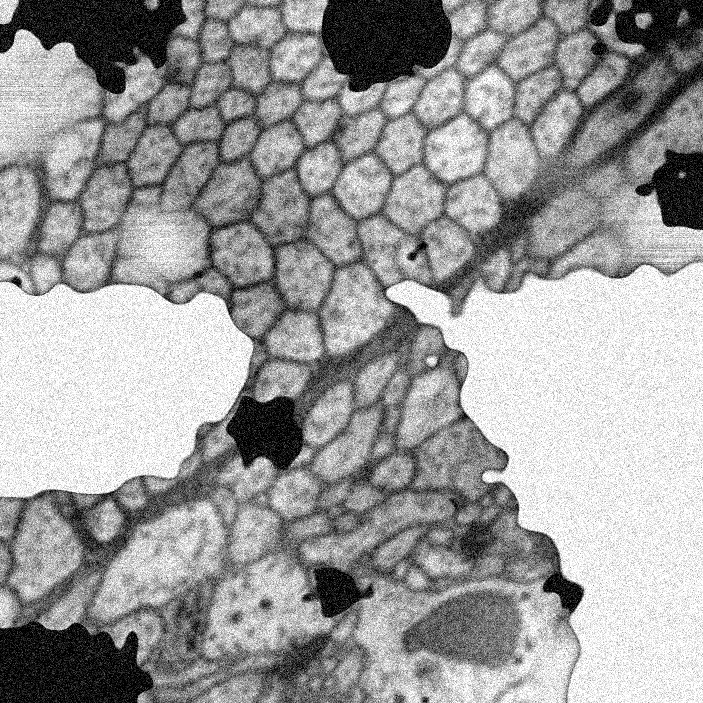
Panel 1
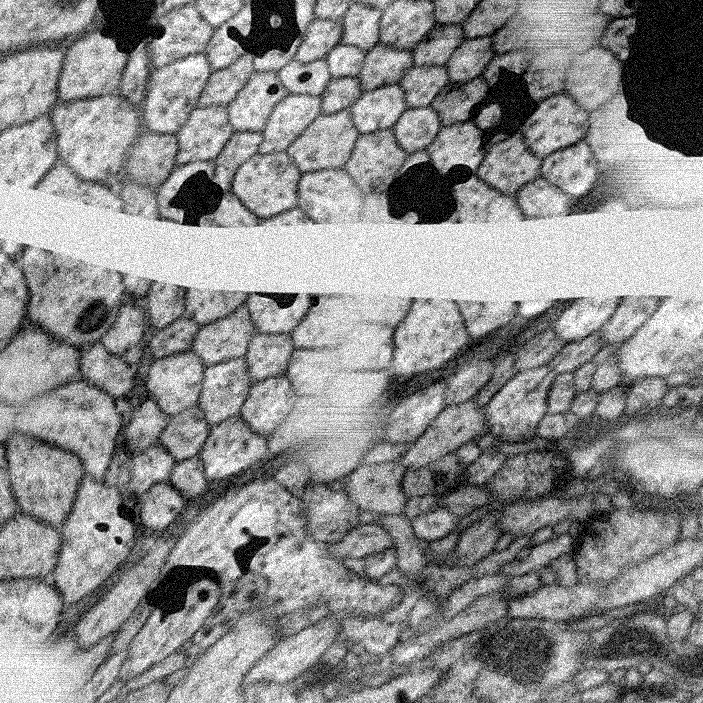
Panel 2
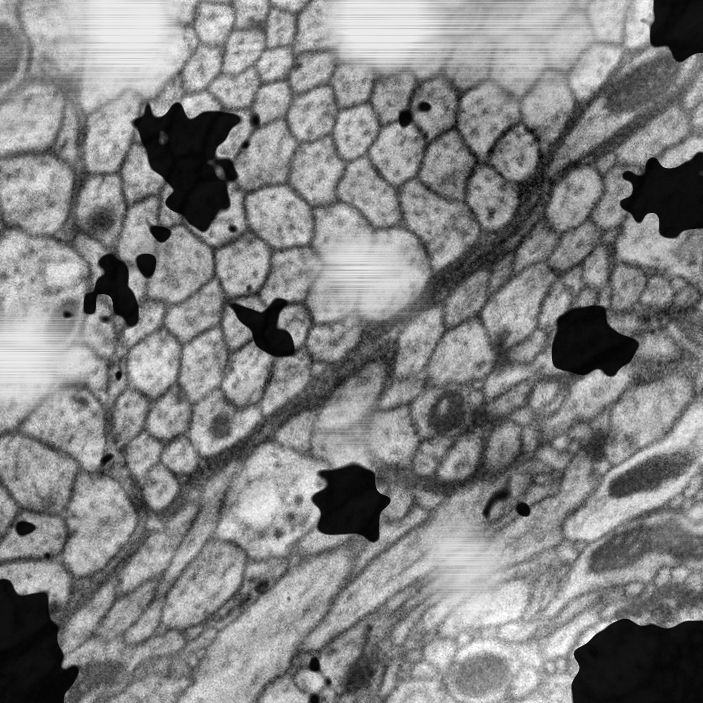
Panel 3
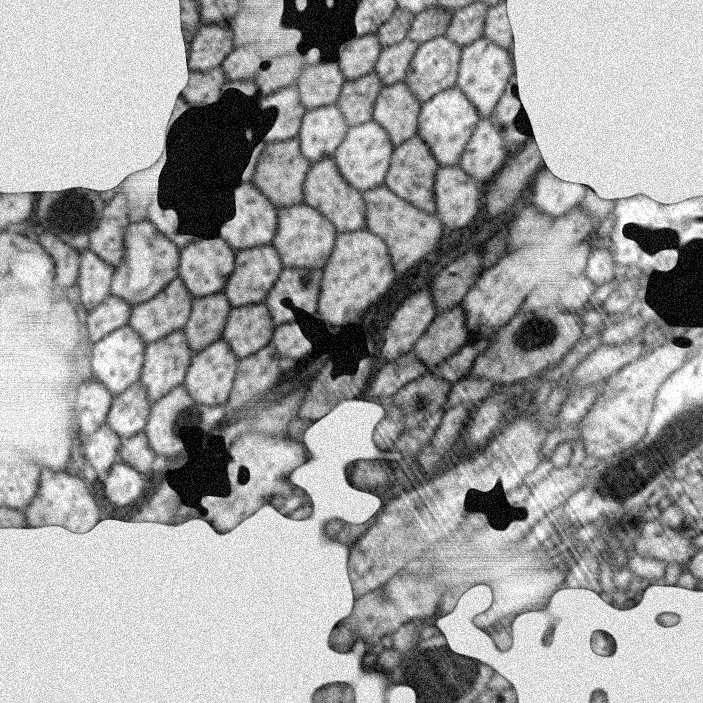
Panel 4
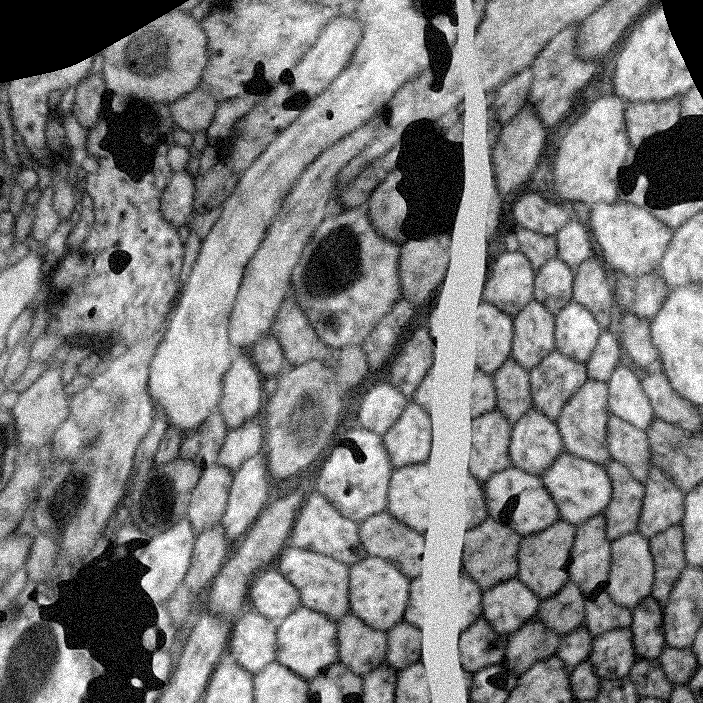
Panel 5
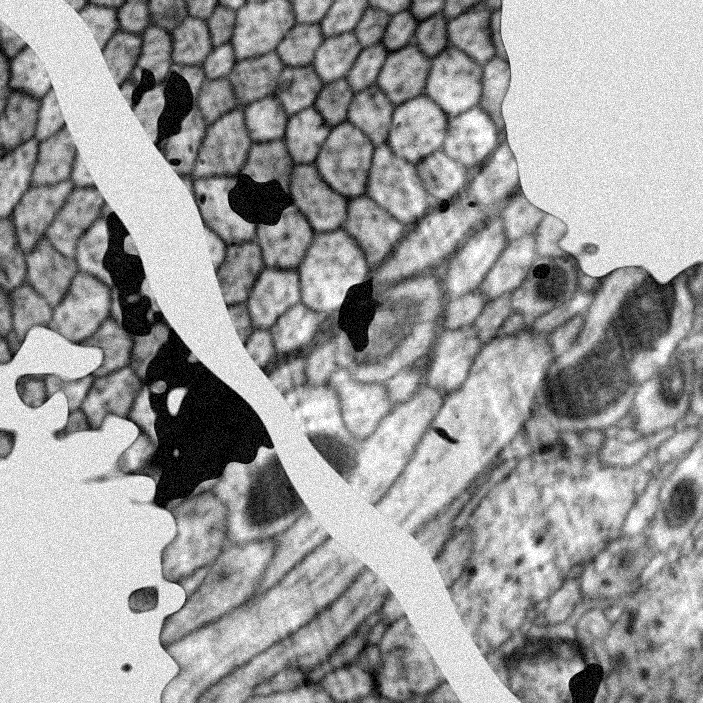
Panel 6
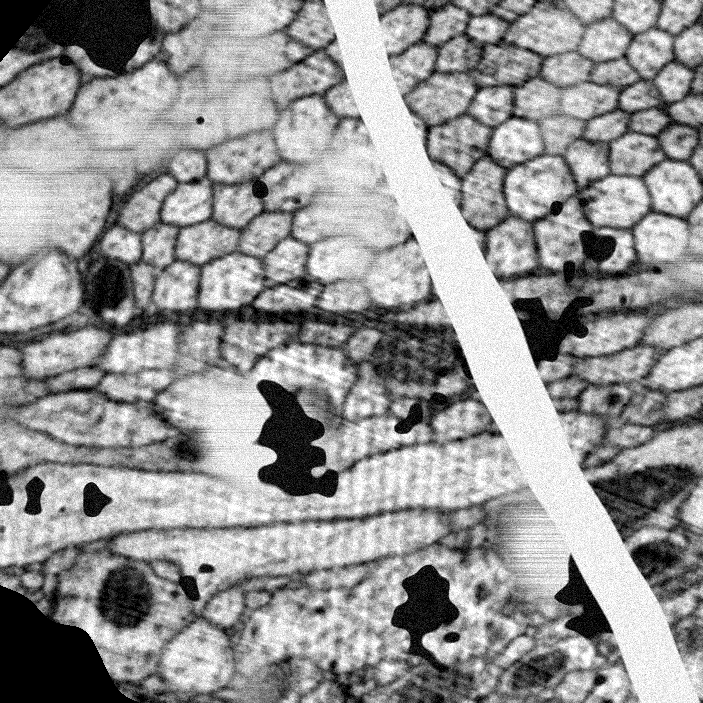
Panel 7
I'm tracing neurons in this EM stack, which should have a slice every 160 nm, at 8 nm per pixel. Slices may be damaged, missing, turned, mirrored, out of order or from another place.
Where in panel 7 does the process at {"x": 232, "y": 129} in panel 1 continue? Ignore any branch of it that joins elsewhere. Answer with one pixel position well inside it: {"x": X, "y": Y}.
{"x": 462, "y": 54}

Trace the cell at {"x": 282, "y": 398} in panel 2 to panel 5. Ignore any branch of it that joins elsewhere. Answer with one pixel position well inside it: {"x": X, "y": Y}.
{"x": 489, "y": 331}

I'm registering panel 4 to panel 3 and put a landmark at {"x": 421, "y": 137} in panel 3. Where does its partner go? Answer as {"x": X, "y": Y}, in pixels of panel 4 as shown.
{"x": 398, "y": 137}

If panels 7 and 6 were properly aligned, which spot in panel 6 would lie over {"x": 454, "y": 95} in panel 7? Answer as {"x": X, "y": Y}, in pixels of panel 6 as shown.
{"x": 226, "y": 137}

